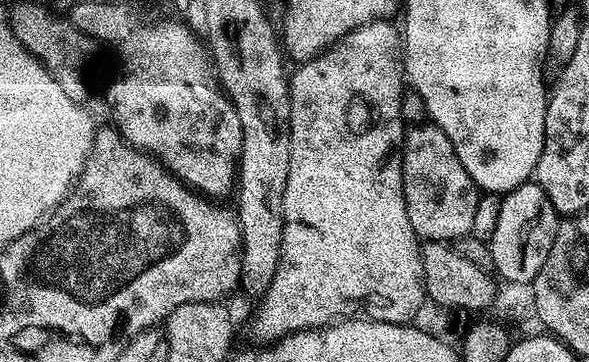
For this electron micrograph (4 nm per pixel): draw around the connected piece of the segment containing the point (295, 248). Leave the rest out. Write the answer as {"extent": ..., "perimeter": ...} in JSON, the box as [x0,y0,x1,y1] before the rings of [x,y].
{"extent":[248,20,426,344],"perimeter":[[[388,20],[379,22],[371,22],[362,28],[358,28],[354,32],[341,38],[339,43],[322,54],[317,54],[315,58],[309,62],[297,65],[296,75],[293,73],[290,78],[288,91],[292,97],[290,104],[290,176],[286,176],[286,192],[284,193],[284,227],[282,228],[282,244],[280,245],[280,259],[278,260],[278,268],[274,272],[274,280],[270,280],[270,288],[266,288],[264,294],[259,295],[256,311],[252,314],[252,319],[248,322],[248,334],[256,342],[264,342],[260,344],[271,344],[285,338],[287,334],[296,334],[299,330],[314,330],[321,326],[329,325],[337,320],[347,320],[349,318],[367,318],[369,322],[399,322],[408,324],[413,321],[412,318],[420,310],[420,305],[425,305],[426,295],[424,292],[424,273],[422,272],[422,256],[420,255],[421,239],[417,238],[414,228],[410,228],[410,216],[406,216],[406,200],[404,199],[404,185],[402,184],[402,143],[406,133],[406,123],[400,115],[402,112],[402,104],[400,99],[406,93],[406,75],[402,65],[402,34],[399,29],[392,27],[393,23]]]}

